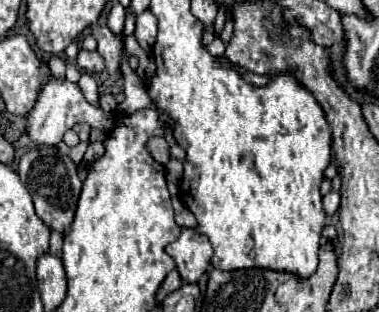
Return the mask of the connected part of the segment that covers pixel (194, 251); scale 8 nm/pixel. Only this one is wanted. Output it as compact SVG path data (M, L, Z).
M181 230L179 238L167 246L167 254L175 260L181 280L185 284L195 284L205 274L213 248L203 234L197 234L195 230Z

